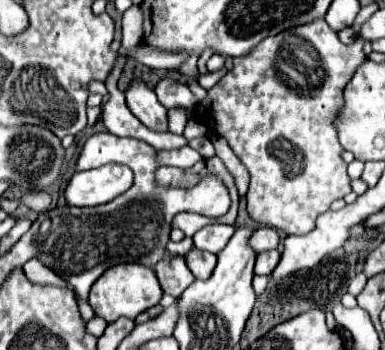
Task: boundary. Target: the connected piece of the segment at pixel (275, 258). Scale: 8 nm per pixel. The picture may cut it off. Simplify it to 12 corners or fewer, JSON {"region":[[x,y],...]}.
{"region":[[278,249],[258,253],[254,273],[270,275],[280,261]]}

